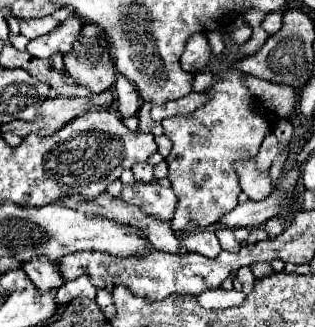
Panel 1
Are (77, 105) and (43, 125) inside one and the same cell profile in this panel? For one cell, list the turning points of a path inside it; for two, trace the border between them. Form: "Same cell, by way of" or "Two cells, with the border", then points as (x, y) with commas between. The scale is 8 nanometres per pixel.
Same cell, by way of (59, 117)

